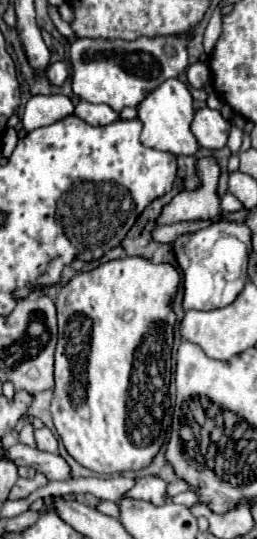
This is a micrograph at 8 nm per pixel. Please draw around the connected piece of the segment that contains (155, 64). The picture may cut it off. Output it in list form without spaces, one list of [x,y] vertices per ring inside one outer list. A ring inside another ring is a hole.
[[[77,38],[71,44],[71,64],[73,64],[73,92],[91,104],[107,104],[115,112],[131,106],[137,108],[147,94],[151,94],[159,84],[169,78],[179,78],[187,68],[187,38],[137,38],[133,42],[125,40],[91,40],[91,38]]]

